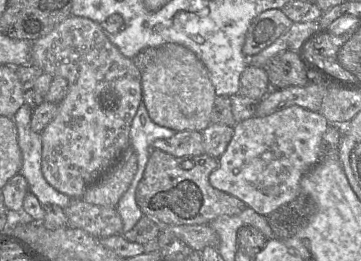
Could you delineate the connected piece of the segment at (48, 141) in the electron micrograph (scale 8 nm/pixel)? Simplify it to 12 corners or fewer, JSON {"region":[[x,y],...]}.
{"region":[[69,16],[30,64],[68,81],[42,173],[82,198],[130,145],[141,70]]}

